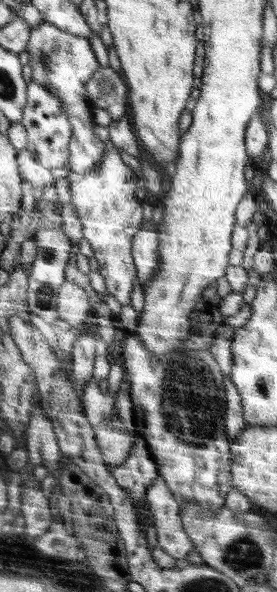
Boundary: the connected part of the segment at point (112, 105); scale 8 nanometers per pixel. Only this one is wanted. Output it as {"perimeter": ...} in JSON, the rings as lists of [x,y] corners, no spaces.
{"perimeter":[[[110,66],[105,67],[104,77],[107,79],[113,92],[103,94],[101,84],[98,83],[98,73],[87,82],[87,92],[91,96],[91,102],[95,102],[95,106],[99,109],[106,109],[111,115],[112,121],[119,120],[126,112],[128,107],[129,87],[125,81],[125,76],[115,71]]]}

